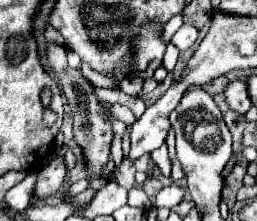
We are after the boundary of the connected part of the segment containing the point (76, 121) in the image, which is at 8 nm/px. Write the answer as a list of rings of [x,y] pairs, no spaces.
[[[51,41],[47,43],[47,61],[49,61],[51,71],[55,73],[55,79],[59,79],[59,87],[61,87],[61,93],[67,97],[69,109],[73,111],[73,139],[83,149],[83,157],[85,157],[87,173],[89,173],[89,189],[99,191],[107,185],[107,179],[103,177],[103,171],[109,165],[109,153],[111,153],[111,143],[113,143],[113,135],[115,135],[113,127],[111,127],[111,121],[103,111],[109,107],[111,117],[123,121],[126,125],[131,125],[133,121],[136,121],[136,117],[133,117],[133,113],[125,105],[107,105],[107,103],[99,101],[97,95],[95,95],[93,83],[87,81],[79,69],[69,69],[67,53],[61,45],[51,43]]]

